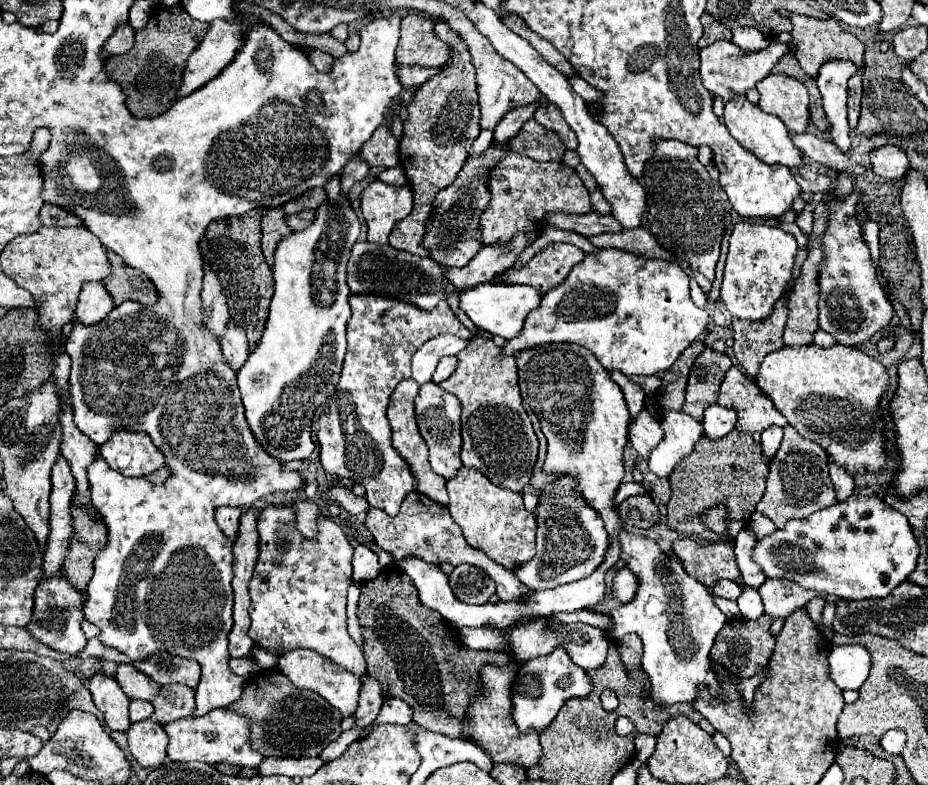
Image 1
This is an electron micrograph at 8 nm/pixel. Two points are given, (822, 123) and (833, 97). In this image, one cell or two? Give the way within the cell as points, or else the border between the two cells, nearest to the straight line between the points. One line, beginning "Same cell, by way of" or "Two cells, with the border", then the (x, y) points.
Two cells, with the border (816, 84), (820, 89), (825, 115), (827, 116), (829, 122), (829, 131), (827, 133)

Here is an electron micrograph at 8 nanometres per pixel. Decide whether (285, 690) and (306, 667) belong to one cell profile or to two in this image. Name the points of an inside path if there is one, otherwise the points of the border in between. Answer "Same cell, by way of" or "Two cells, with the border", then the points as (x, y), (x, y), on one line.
Two cells, with the border (278, 671), (287, 676), (288, 680), (296, 688), (316, 692), (317, 695), (322, 696), (339, 713)

